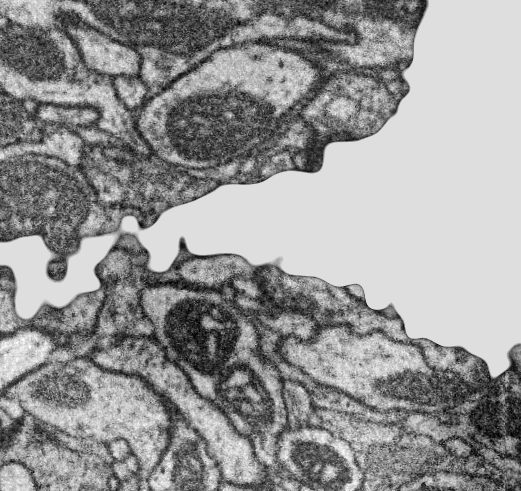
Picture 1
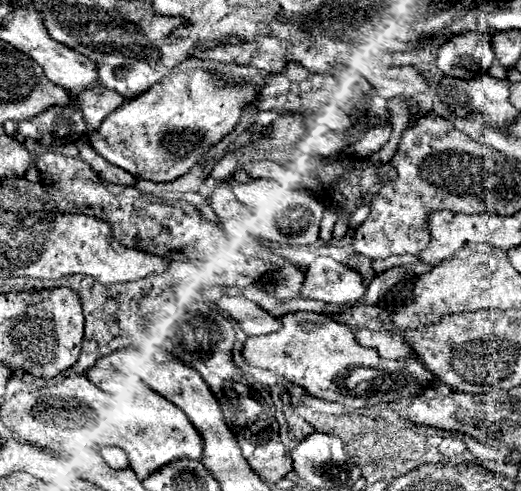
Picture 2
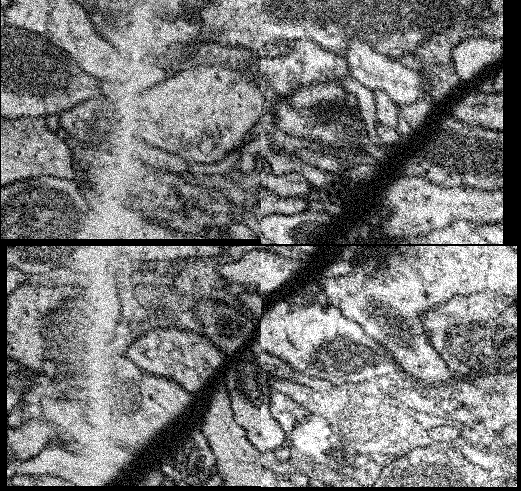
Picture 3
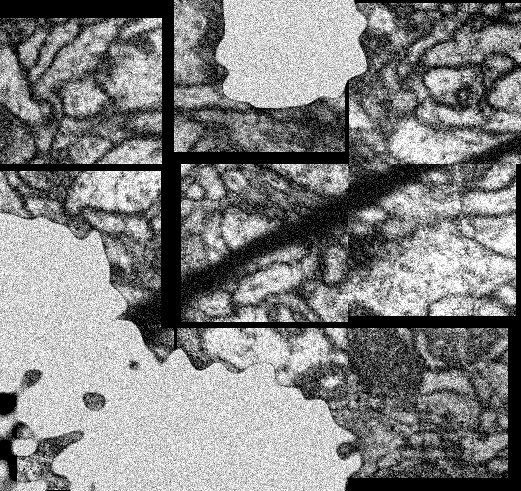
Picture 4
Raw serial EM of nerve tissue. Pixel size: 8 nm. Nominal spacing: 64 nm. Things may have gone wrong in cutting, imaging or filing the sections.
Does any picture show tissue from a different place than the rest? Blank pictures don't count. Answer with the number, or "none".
none

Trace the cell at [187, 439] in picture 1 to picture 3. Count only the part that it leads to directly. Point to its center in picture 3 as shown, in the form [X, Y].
[184, 453]

